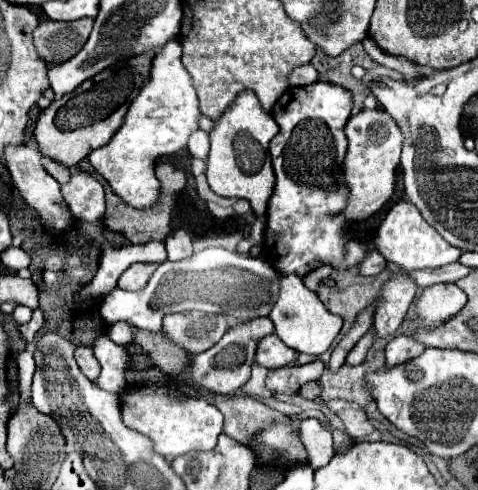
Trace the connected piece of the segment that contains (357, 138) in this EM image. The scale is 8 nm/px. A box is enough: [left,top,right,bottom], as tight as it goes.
[344,109,404,221]

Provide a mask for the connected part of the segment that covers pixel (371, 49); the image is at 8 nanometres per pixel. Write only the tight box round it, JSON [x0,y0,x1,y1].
[363,39,422,81]

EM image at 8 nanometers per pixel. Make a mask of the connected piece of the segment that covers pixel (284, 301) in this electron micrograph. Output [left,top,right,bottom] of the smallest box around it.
[270,275,342,355]

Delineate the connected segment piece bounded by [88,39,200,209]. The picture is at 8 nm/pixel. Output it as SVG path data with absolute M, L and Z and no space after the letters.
M172 39L160 53L156 53L150 77L144 81L138 97L130 103L124 123L104 147L98 147L88 155L90 165L110 183L112 191L136 209L152 205L158 197L160 183L154 175L156 159L186 149L190 135L200 129L198 97L180 57L182 47L178 39Z

